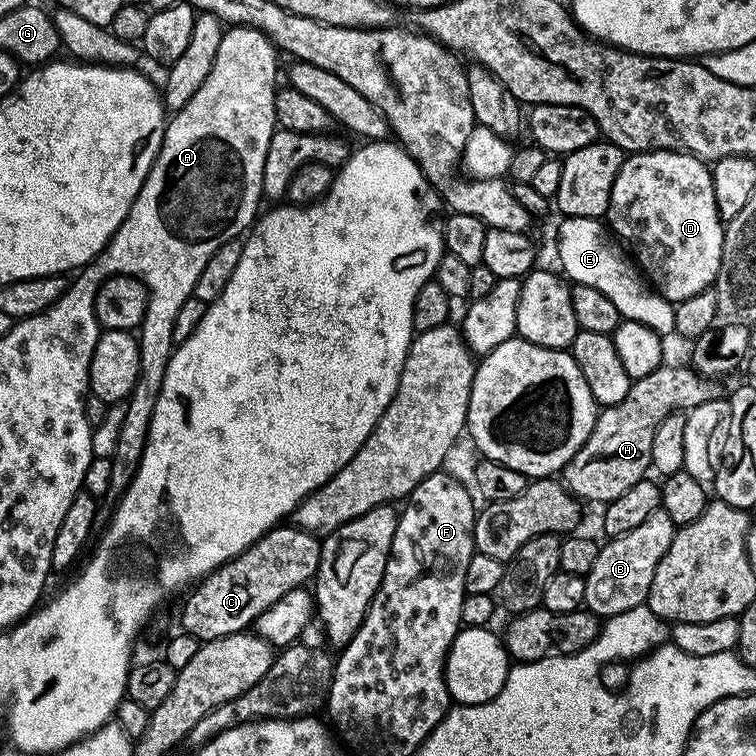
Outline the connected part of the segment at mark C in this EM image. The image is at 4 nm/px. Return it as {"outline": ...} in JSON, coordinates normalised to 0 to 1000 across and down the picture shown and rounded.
{"outline":[[[396,696],[376,697],[358,698],[345,714],[335,717],[320,734],[312,735],[306,743],[279,757],[247,784],[249,795],[245,796],[243,811],[238,815],[239,823],[243,824],[242,835],[247,840],[258,841],[269,849],[332,832],[358,799],[374,791],[380,783],[406,774],[417,763],[418,750],[423,747],[425,716],[414,705]]]}

